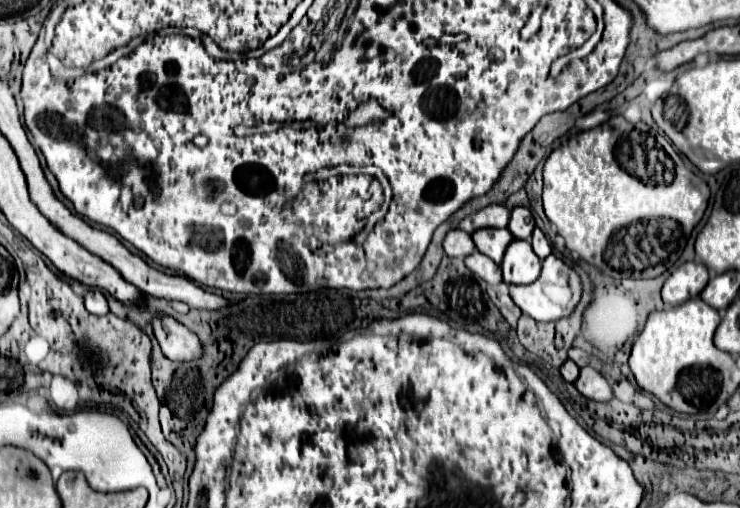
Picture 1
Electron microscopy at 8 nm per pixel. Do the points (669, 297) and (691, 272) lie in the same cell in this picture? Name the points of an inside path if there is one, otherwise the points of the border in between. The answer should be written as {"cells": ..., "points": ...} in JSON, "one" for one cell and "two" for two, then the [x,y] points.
{"cells":"one","points":[[671,298]]}

